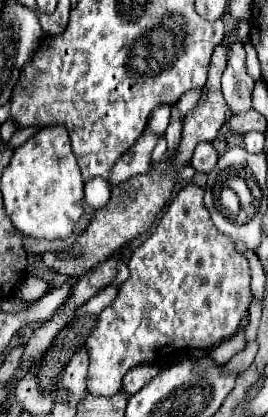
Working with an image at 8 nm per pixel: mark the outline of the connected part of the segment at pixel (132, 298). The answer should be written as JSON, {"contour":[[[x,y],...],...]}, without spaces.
{"contour":[[[187,184],[185,188],[181,188],[173,200],[169,202],[167,210],[163,212],[157,228],[153,230],[153,234],[139,246],[133,250],[133,256],[129,258],[127,262],[129,266],[129,278],[117,288],[117,298],[113,300],[113,304],[109,304],[101,314],[99,314],[99,320],[93,328],[93,332],[87,336],[87,342],[85,342],[85,348],[87,348],[87,354],[89,354],[89,374],[87,374],[87,390],[91,394],[99,394],[99,396],[113,396],[121,390],[121,380],[123,376],[139,366],[139,364],[145,364],[145,362],[155,362],[157,358],[161,356],[167,356],[171,354],[173,350],[181,350],[181,348],[211,348],[215,344],[219,344],[221,340],[227,340],[231,338],[237,328],[241,326],[243,318],[247,316],[247,308],[251,304],[251,290],[249,290],[249,284],[251,284],[251,272],[249,272],[249,262],[245,256],[241,256],[239,252],[235,252],[233,248],[233,242],[229,236],[225,236],[223,232],[219,232],[213,222],[211,222],[211,216],[203,204],[203,188],[199,188],[197,184]]]}

